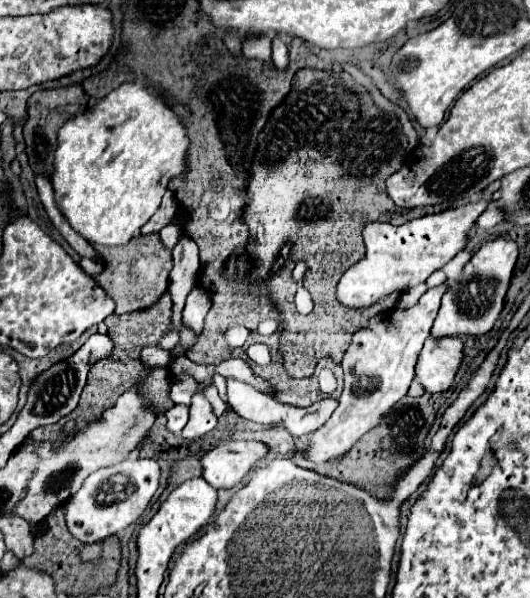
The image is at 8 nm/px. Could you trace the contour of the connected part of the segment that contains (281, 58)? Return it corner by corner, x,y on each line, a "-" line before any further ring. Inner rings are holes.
280,37
272,39
272,59
274,59
276,69
288,67
288,45

